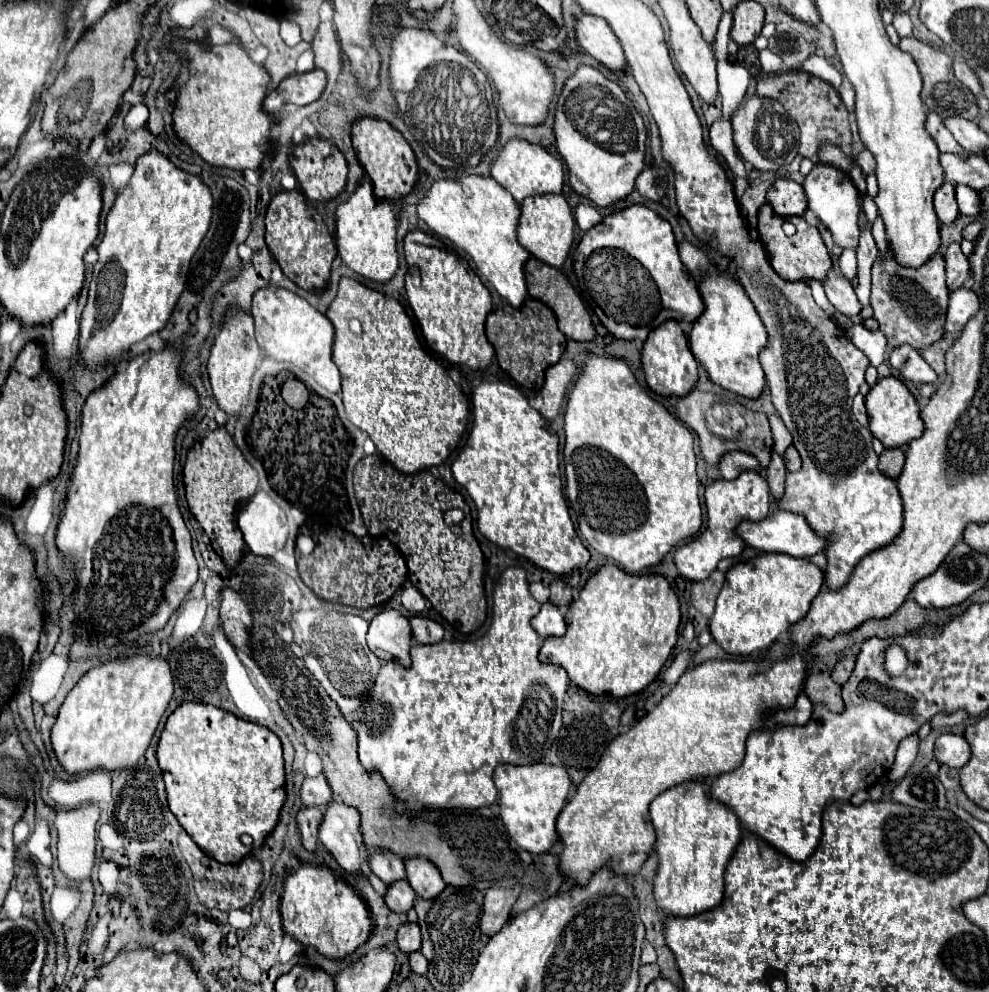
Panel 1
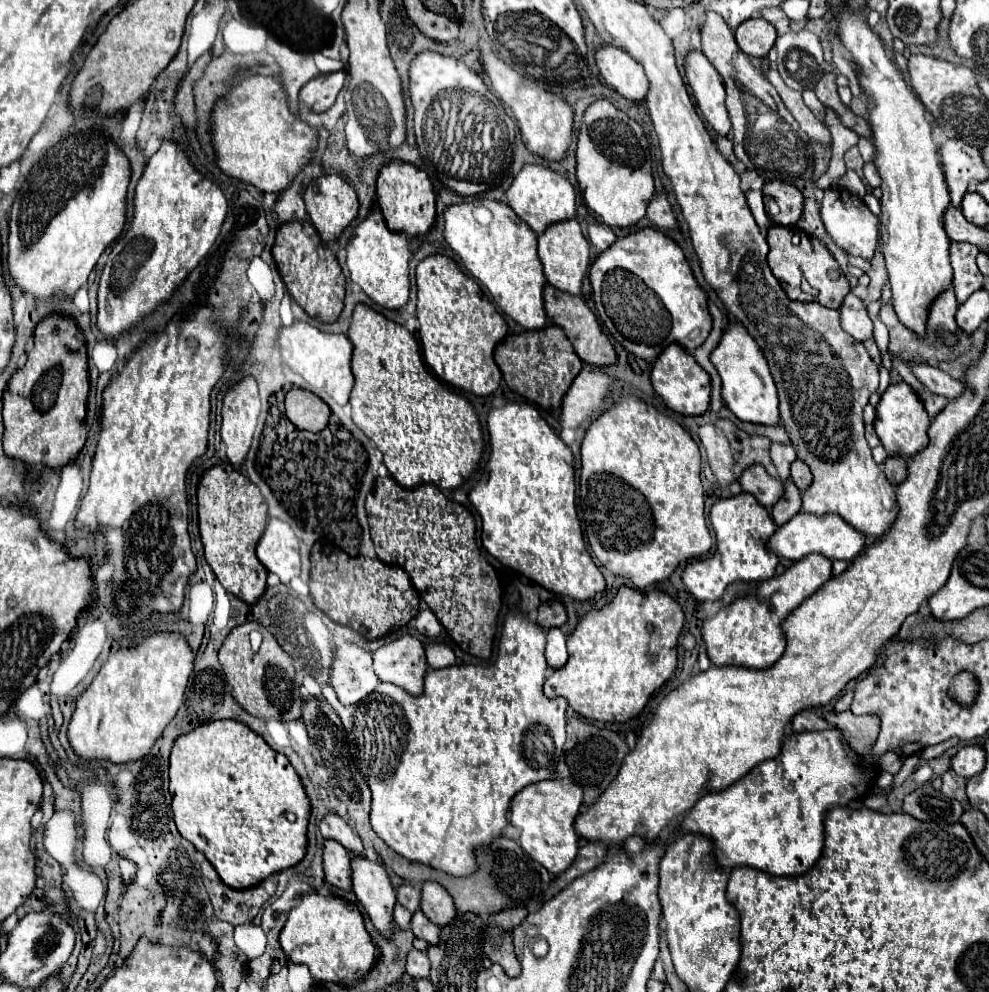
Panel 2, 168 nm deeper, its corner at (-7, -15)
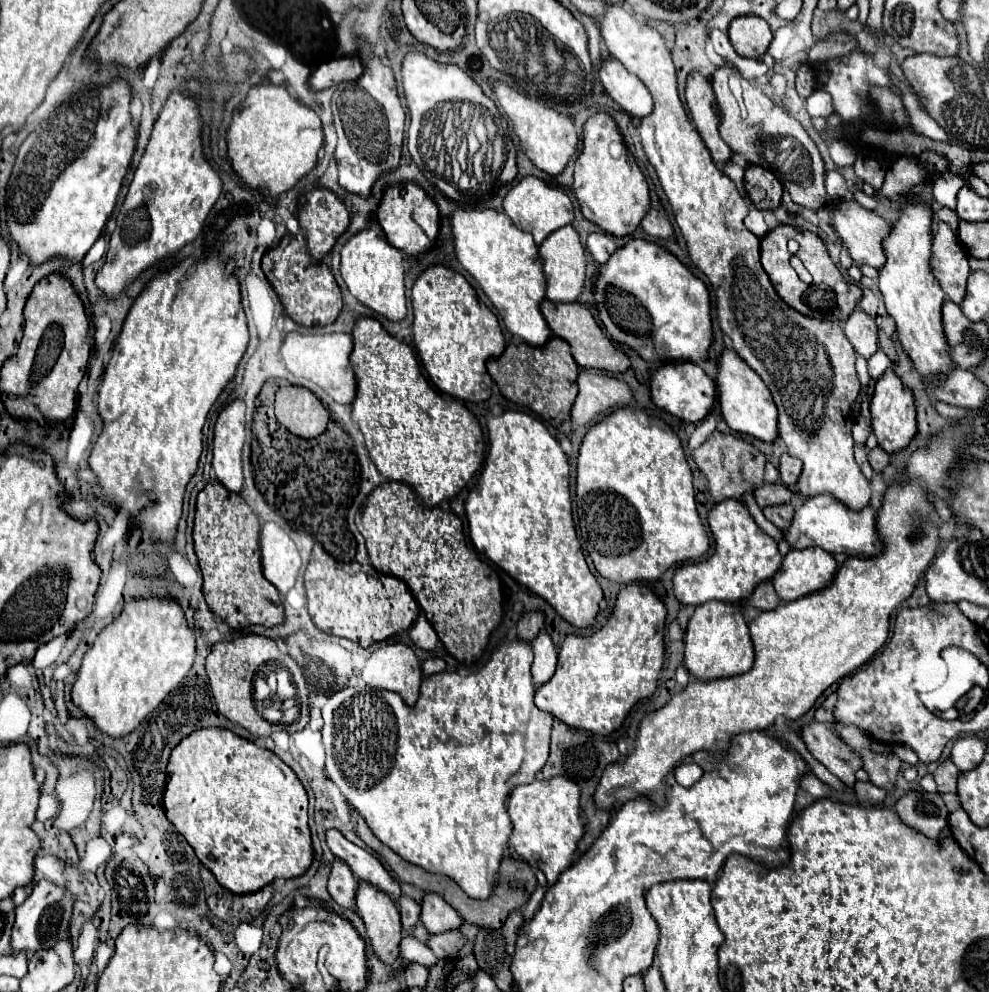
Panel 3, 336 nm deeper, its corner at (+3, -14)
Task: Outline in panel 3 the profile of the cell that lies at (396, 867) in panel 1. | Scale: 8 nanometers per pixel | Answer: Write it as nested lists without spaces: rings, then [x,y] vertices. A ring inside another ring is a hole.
[[[403,894],[401,900],[397,900],[397,908],[399,908],[399,914],[401,914],[401,922],[403,922],[403,928],[405,928],[405,934],[411,934],[411,928],[419,922],[419,914],[421,914],[421,906]]]

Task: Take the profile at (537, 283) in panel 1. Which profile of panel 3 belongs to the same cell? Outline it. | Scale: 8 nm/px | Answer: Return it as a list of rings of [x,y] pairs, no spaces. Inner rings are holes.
[[[547,298],[541,302],[541,312],[549,324],[549,328],[553,330],[555,336],[563,338],[565,342],[569,342],[571,346],[571,354],[575,358],[575,362],[581,368],[593,368],[593,370],[607,370],[607,372],[625,372],[629,368],[629,358],[617,350],[611,340],[607,340],[607,336],[601,332],[601,328],[597,326],[595,318],[591,316],[591,312],[579,304],[579,302],[549,302]]]

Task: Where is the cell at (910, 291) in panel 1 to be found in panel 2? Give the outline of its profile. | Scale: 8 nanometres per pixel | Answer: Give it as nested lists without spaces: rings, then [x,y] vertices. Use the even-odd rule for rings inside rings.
[[[953,289],[943,291],[943,293],[935,299],[935,303],[931,305],[929,321],[927,321],[927,337],[919,337],[919,335],[915,335],[913,331],[909,331],[907,327],[903,327],[903,323],[901,323],[901,321],[897,319],[897,315],[895,315],[895,309],[893,309],[891,303],[883,305],[879,315],[881,315],[881,321],[883,321],[883,323],[887,325],[887,329],[889,329],[889,337],[891,337],[891,341],[889,341],[889,351],[891,351],[893,355],[901,355],[905,361],[915,359],[915,357],[921,357],[921,359],[925,359],[925,361],[929,361],[929,359],[937,359],[937,361],[953,361],[953,359],[957,359],[959,355],[963,355],[965,351],[969,351],[971,345],[973,345],[971,335],[965,333],[965,331],[957,325],[957,321],[955,321],[957,309],[959,309],[959,303],[957,303],[957,299],[955,299]]]

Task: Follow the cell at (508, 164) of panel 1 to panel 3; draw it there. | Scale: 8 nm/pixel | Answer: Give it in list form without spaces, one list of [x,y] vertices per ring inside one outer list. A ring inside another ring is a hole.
[[[525,176],[507,192],[507,196],[503,198],[503,210],[515,222],[515,226],[533,234],[537,244],[541,244],[551,232],[555,232],[557,228],[561,228],[565,224],[571,224],[571,220],[573,220],[571,198],[561,188],[549,186],[535,176]]]

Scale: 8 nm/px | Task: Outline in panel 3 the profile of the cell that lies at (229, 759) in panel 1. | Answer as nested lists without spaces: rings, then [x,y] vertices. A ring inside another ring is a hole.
[[[201,728],[201,730],[195,730],[193,734],[189,734],[189,738],[183,738],[173,748],[171,758],[169,758],[169,764],[167,764],[167,784],[165,784],[163,806],[165,806],[167,820],[185,836],[185,840],[191,844],[191,848],[195,850],[197,858],[201,860],[201,864],[205,868],[209,868],[213,872],[213,876],[217,878],[217,882],[223,888],[231,890],[233,894],[257,892],[265,884],[271,884],[273,878],[295,878],[295,876],[303,874],[309,868],[311,860],[313,860],[311,834],[309,834],[309,826],[307,826],[307,794],[305,794],[305,788],[299,782],[297,774],[285,762],[281,762],[271,750],[259,748],[253,742],[249,742],[249,740],[233,734],[231,730],[225,730],[225,728]]]

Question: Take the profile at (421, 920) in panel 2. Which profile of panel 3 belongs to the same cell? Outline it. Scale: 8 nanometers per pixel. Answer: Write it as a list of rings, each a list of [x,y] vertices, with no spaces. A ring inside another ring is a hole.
[[[445,932],[445,934],[431,934],[427,940],[427,946],[435,952],[435,956],[439,958],[447,958],[447,956],[455,956],[455,952],[459,948],[463,948],[467,944],[467,940],[457,932]]]

